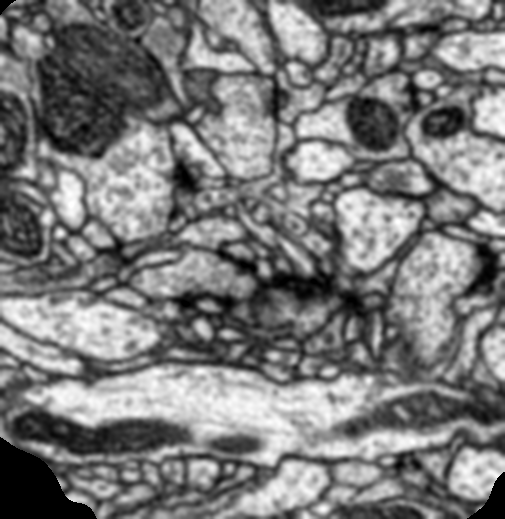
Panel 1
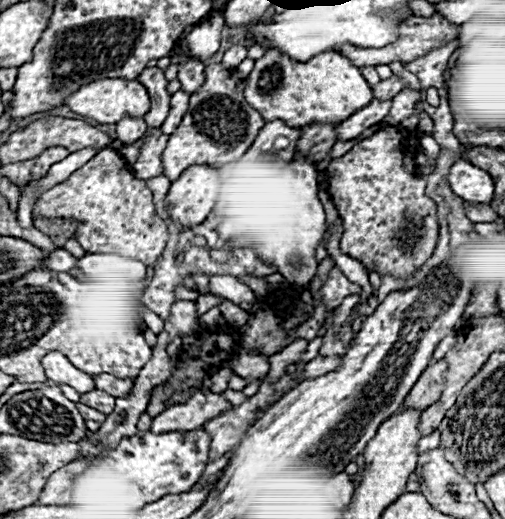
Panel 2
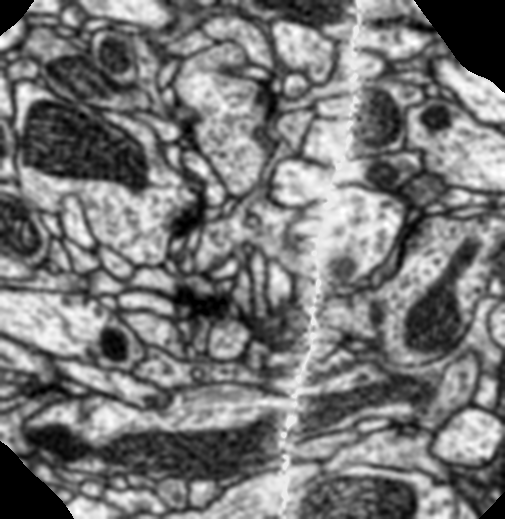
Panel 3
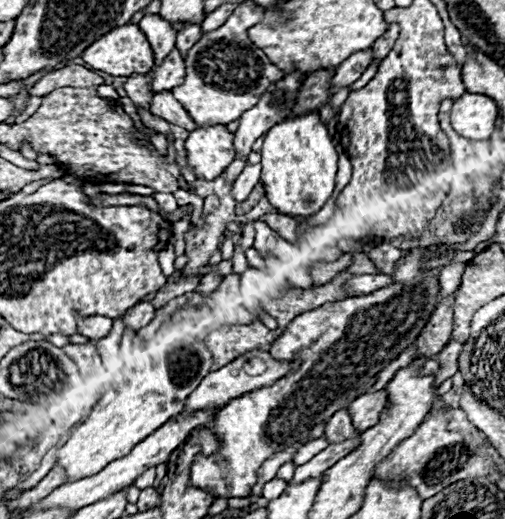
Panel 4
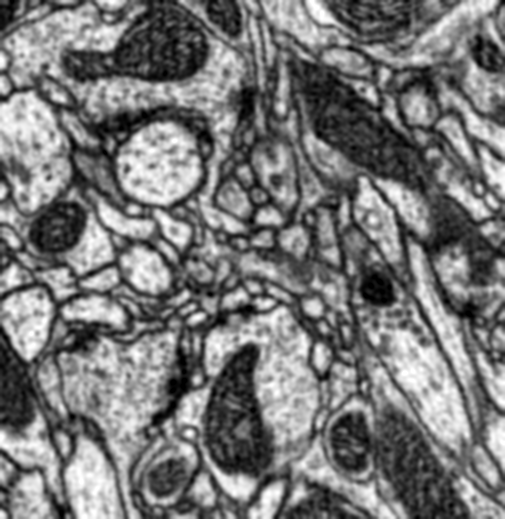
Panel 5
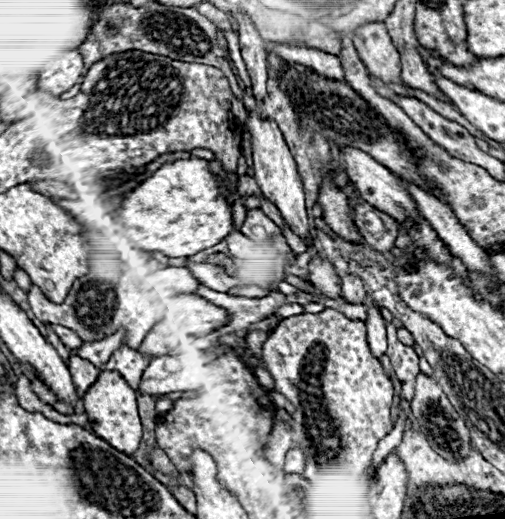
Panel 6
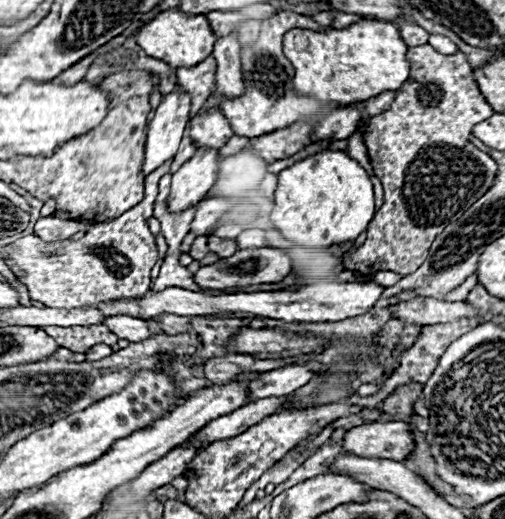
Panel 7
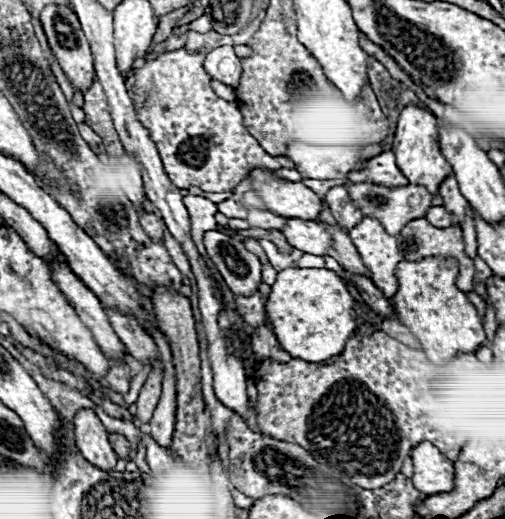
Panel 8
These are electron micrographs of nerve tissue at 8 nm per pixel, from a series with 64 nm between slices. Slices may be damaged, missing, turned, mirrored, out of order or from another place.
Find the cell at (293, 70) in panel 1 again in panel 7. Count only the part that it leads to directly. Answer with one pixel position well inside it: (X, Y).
(170, 118)

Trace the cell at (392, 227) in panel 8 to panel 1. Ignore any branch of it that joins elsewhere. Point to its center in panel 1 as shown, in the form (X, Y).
(383, 47)

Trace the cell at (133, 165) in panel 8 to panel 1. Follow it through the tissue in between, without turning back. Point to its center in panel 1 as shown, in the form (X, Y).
(67, 196)

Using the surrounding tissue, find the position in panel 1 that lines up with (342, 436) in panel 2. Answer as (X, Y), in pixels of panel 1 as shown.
(247, 440)

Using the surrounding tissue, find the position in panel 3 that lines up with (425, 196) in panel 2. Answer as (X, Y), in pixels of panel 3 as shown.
(466, 305)

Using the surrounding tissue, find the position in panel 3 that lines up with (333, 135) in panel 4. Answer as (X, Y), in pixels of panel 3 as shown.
(400, 236)

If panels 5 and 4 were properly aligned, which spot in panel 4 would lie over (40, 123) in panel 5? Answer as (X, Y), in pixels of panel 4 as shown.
(351, 40)

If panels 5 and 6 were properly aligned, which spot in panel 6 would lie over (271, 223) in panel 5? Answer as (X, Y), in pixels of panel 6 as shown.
(290, 231)

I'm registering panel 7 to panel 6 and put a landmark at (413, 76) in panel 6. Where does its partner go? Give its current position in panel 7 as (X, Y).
(335, 463)

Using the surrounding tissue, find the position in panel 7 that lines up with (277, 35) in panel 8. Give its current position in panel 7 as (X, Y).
(40, 180)

